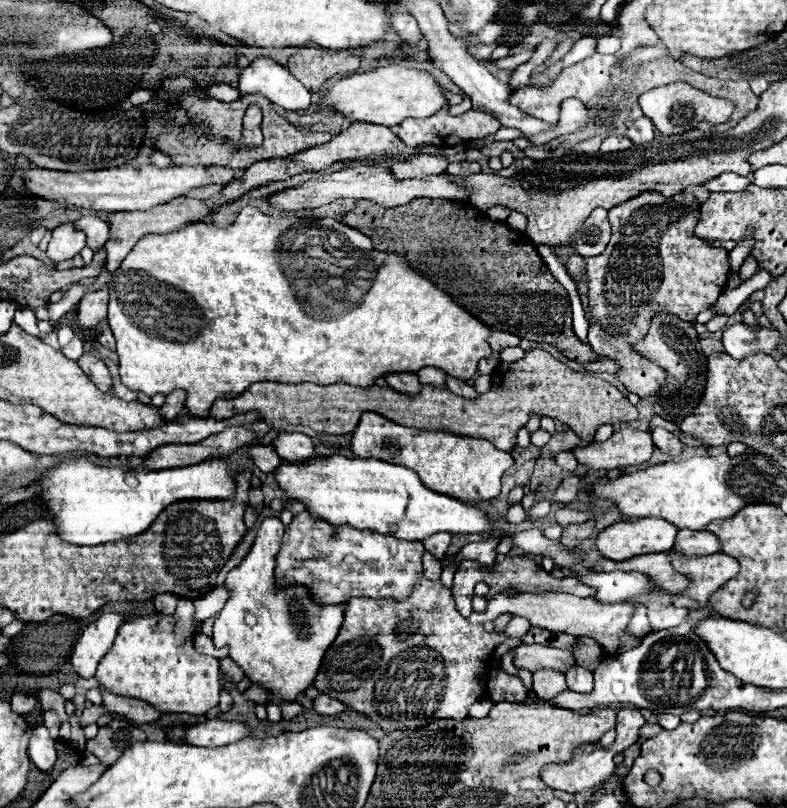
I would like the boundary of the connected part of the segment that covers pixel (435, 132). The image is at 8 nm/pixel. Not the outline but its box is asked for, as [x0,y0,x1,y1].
[398,105,501,147]

